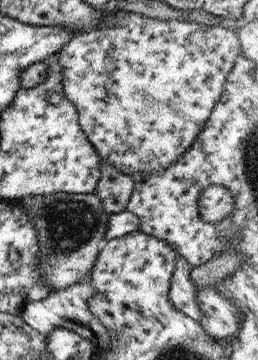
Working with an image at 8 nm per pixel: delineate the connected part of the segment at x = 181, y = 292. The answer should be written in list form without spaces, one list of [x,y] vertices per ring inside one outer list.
[[[172,244],[168,245],[177,253],[176,266],[174,266],[174,272],[172,272],[169,298],[172,300],[172,304],[174,304],[174,308],[176,308],[178,312],[200,321],[201,313],[198,305],[196,305],[197,289],[190,279],[190,273],[194,267],[190,266],[190,264],[178,254],[178,250],[176,250]]]

